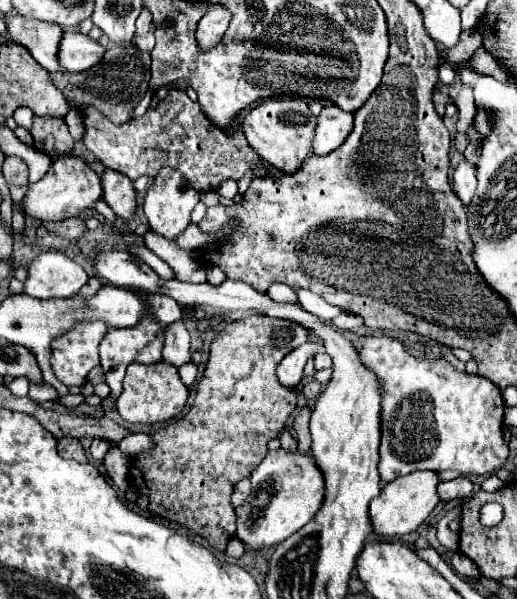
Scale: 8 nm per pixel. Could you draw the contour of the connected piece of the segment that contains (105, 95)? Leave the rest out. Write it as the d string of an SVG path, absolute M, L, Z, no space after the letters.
M110 45L102 65L92 67L90 71L82 73L68 73L68 75L52 75L54 83L64 91L70 107L78 107L82 103L90 103L104 111L104 115L112 123L126 123L132 119L136 105L144 97L148 83L150 83L150 51L140 51L134 45Z

